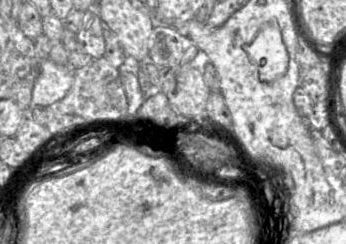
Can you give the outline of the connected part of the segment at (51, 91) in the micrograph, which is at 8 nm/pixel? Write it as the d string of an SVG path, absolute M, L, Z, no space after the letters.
M49 58L42 60L32 90L32 106L51 106L63 99L72 86L73 71L69 65L58 65Z

